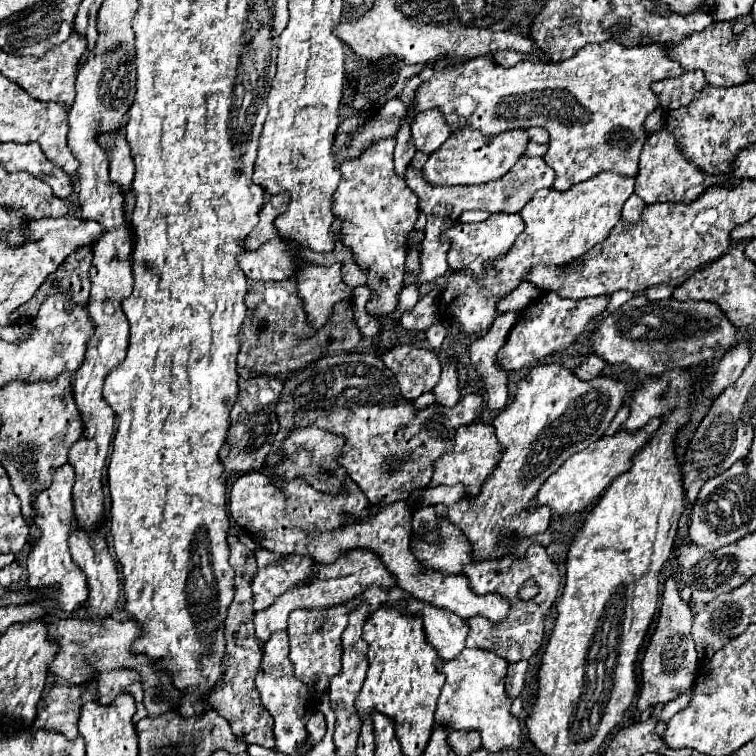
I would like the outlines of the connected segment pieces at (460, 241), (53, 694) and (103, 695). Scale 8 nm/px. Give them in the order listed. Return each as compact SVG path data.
M491 214L487 220L477 224L453 224L441 234L441 240L449 242L449 252L447 252L449 268L455 270L467 268L475 274L481 274L485 260L493 260L507 254L507 250L513 246L523 228L525 224L517 214Z
M57 686L37 706L37 718L33 728L49 728L63 732L73 740L77 732L81 686Z
M121 668L101 672L99 688L97 688L99 702L109 704L119 692L129 692L139 702L143 698L143 688L141 688L139 674L133 672L133 670L121 670Z

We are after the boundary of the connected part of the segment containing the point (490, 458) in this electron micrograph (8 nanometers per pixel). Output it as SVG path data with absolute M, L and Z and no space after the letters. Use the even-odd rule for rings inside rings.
M481 422L459 426L457 434L455 434L455 446L449 452L445 452L443 456L437 458L435 472L433 472L433 478L431 478L429 486L439 486L439 484L455 486L457 482L461 482L461 484L465 484L465 490L467 490L469 498L477 496L479 490L481 490L481 484L485 482L485 478L497 466L499 454L501 454L501 446L497 442L493 426L481 424Z

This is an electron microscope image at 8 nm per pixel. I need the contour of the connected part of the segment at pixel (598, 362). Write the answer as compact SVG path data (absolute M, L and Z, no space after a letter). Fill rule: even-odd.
M591 354L591 356L585 358L585 364L581 364L581 366L575 370L575 376L579 376L581 380L593 380L593 378L597 378L597 376L601 374L603 366L605 366L605 362L603 362L599 356Z

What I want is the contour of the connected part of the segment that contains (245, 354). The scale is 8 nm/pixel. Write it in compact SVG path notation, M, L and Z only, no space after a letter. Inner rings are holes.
M289 278L283 282L255 282L245 296L247 316L241 324L241 348L239 348L239 368L249 368L261 374L283 374L301 370L315 360L339 352L351 352L363 340L353 316L353 298L341 300L333 308L333 316L319 330L307 322L305 304L297 292L297 280Z

